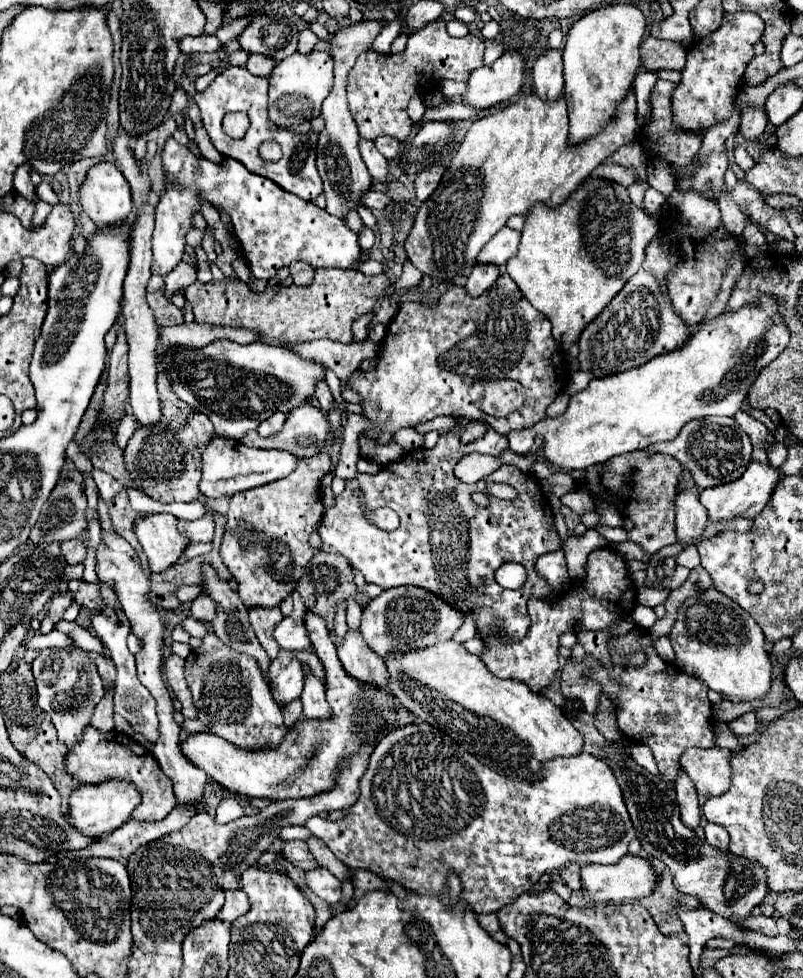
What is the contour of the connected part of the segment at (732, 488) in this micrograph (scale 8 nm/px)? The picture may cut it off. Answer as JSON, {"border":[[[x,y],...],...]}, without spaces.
{"border":[[[752,462],[746,472],[730,482],[730,484],[722,484],[722,486],[714,486],[714,488],[706,488],[700,492],[700,502],[702,506],[706,508],[708,512],[708,520],[712,522],[718,522],[718,520],[730,520],[730,518],[754,518],[756,514],[760,514],[766,506],[766,502],[770,500],[770,494],[774,492],[774,486],[778,484],[780,480],[780,474],[778,474],[778,468],[770,466],[770,464],[758,464],[758,462]]]}

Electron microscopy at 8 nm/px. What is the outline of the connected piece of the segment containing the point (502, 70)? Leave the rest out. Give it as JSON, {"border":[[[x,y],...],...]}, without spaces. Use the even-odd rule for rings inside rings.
{"border":[[[506,52],[492,66],[482,66],[470,74],[464,102],[482,108],[510,102],[522,90],[526,72],[526,60],[520,54]]]}

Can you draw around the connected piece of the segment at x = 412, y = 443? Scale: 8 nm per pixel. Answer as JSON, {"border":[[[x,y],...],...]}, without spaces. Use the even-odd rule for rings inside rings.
{"border":[[[406,428],[406,430],[400,430],[398,432],[398,438],[394,438],[394,442],[398,442],[404,450],[416,450],[416,448],[422,448],[424,446],[424,434],[416,432],[414,428]]]}

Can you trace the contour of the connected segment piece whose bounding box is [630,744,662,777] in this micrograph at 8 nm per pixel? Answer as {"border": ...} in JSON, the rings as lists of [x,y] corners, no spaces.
{"border":[[[634,744],[634,746],[630,748],[630,756],[632,756],[638,764],[642,764],[651,774],[658,777],[662,776],[657,768],[656,762],[654,762],[652,750],[650,750],[646,744]]]}

